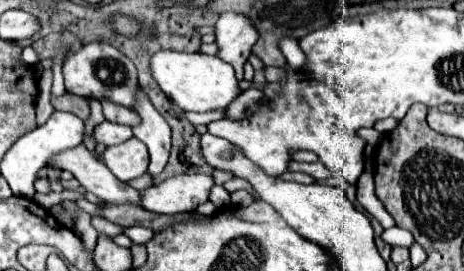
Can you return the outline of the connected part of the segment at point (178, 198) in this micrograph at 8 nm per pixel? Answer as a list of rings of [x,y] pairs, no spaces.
[[[179,175],[145,189],[139,205],[159,215],[189,213],[209,199],[211,187],[213,177],[209,175]]]

